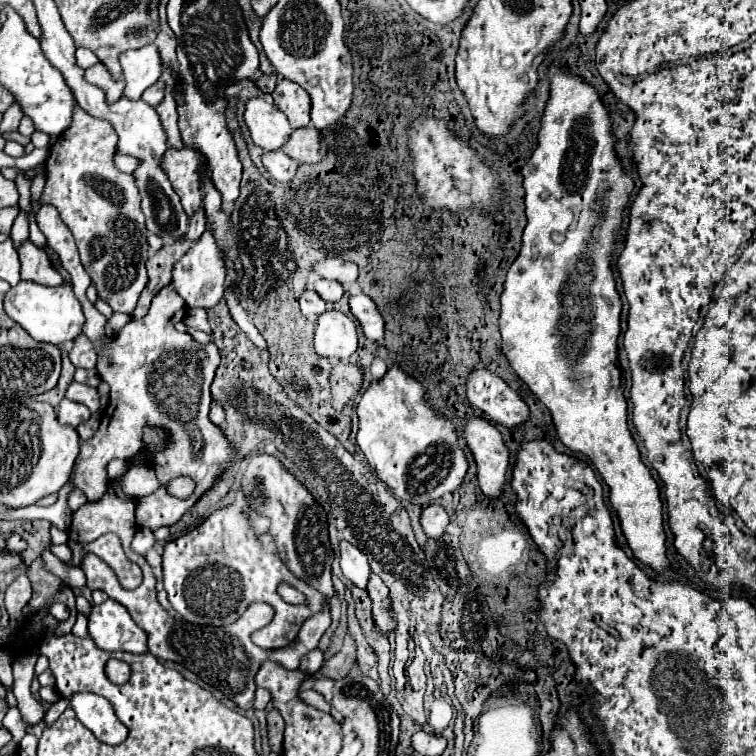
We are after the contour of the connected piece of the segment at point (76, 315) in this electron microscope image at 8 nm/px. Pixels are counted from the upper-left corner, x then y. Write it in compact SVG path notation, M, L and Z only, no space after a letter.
M18 282L14 288L6 292L4 298L6 314L20 324L34 340L48 342L48 344L64 344L68 340L74 340L86 322L82 314L82 304L74 296L74 290L70 284L62 284L56 288L40 286L36 282Z

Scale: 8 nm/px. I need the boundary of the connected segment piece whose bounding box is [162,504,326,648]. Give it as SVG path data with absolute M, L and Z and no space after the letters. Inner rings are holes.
M236 504L218 508L202 524L198 524L184 536L168 540L162 554L162 570L168 600L186 622L204 626L226 626L232 624L248 608L248 604L256 600L274 606L278 614L278 624L270 624L252 634L253 643L260 648L288 646L296 640L302 620L306 622L326 604L326 596L322 596L308 582L298 580L298 576L294 576L286 568L286 564L278 558L276 552L266 552L262 548L258 534L250 528L246 512L240 510ZM282 580L294 584L294 588L298 588L300 592L306 592L308 604L292 606L284 602L276 592Z

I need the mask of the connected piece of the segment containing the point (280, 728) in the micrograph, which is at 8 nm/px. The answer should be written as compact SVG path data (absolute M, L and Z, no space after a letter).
M274 708L268 712L268 740L270 740L270 748L276 754L282 754L282 740L284 740L284 720L280 716L280 712Z

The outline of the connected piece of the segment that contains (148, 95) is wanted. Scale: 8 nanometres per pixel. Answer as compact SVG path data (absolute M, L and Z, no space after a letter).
M158 80L158 84L152 84L144 94L142 94L142 100L150 106L158 106L164 98L164 82Z

